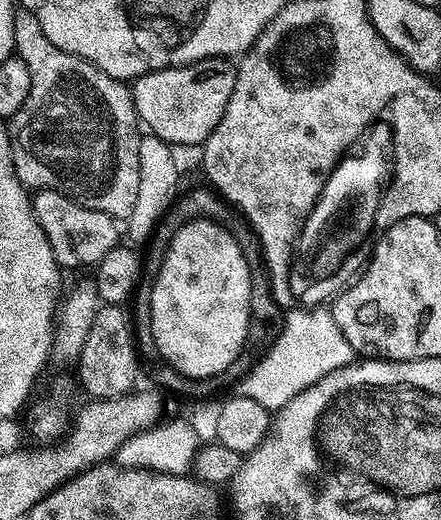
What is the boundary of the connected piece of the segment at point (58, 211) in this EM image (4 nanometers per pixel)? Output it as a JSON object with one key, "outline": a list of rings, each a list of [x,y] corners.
{"outline":[[[36,190],[31,201],[31,210],[34,211],[41,229],[45,229],[45,237],[49,237],[53,257],[59,262],[60,268],[94,268],[101,257],[109,253],[109,249],[120,246],[121,227],[113,216],[97,209],[89,209],[84,203],[78,203],[62,191]]]}

